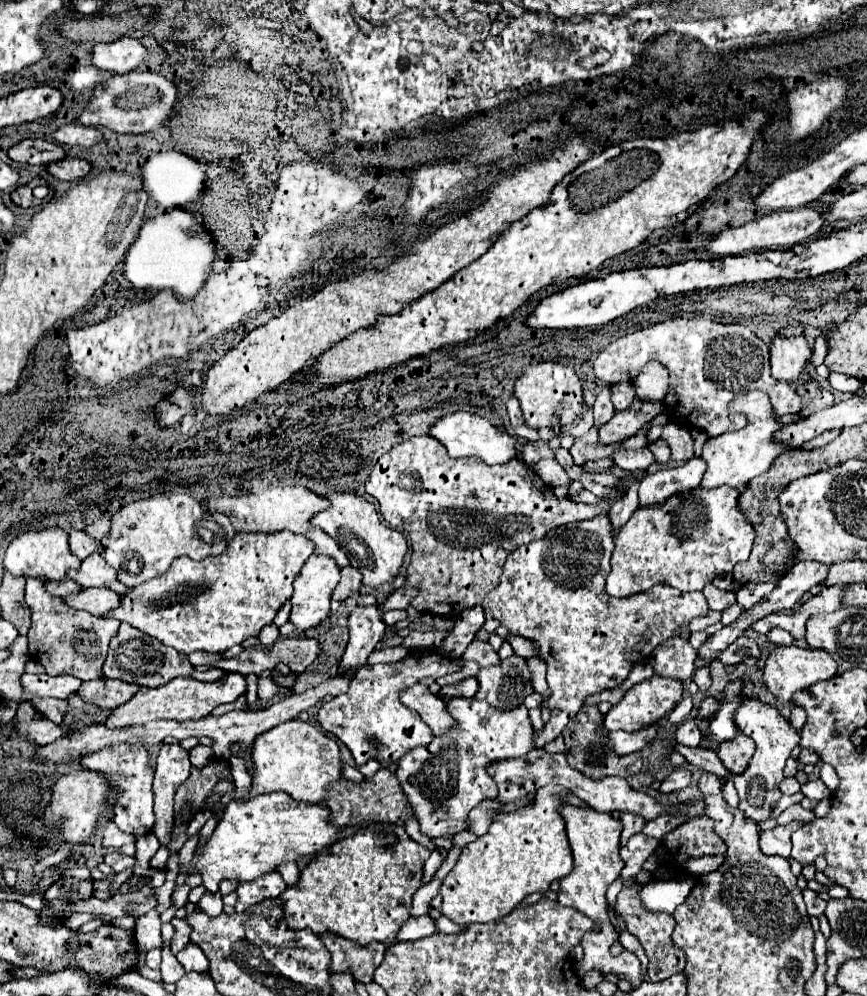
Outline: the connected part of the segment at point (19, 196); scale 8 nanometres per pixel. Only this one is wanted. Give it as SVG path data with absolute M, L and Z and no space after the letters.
M37 179L35 180L32 182L32 185L31 183L29 186L22 185L12 192L12 200L14 200L14 204L18 204L18 206L22 206L22 208L30 208L30 206L35 206L40 202L43 202L43 200L34 198L32 194L32 189L37 185Z

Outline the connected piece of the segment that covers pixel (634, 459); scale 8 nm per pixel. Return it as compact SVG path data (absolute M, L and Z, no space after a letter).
M642 448L642 450L618 450L614 452L616 466L624 470L648 470L648 466L654 462L654 456Z

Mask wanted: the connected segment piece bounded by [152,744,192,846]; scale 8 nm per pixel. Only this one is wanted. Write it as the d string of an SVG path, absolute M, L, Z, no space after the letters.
M162 744L158 760L156 760L156 770L154 770L154 814L156 814L156 822L152 832L156 834L156 838L160 840L162 846L166 846L170 842L170 834L174 828L174 792L176 788L188 778L190 774L190 752L184 750L178 744Z

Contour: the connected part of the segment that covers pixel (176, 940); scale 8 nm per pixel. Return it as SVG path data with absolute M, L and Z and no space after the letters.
M174 918L172 924L174 924L176 932L174 932L174 936L172 936L170 950L172 950L172 954L178 954L178 952L190 942L190 926L188 926L184 920L178 920L178 918Z

